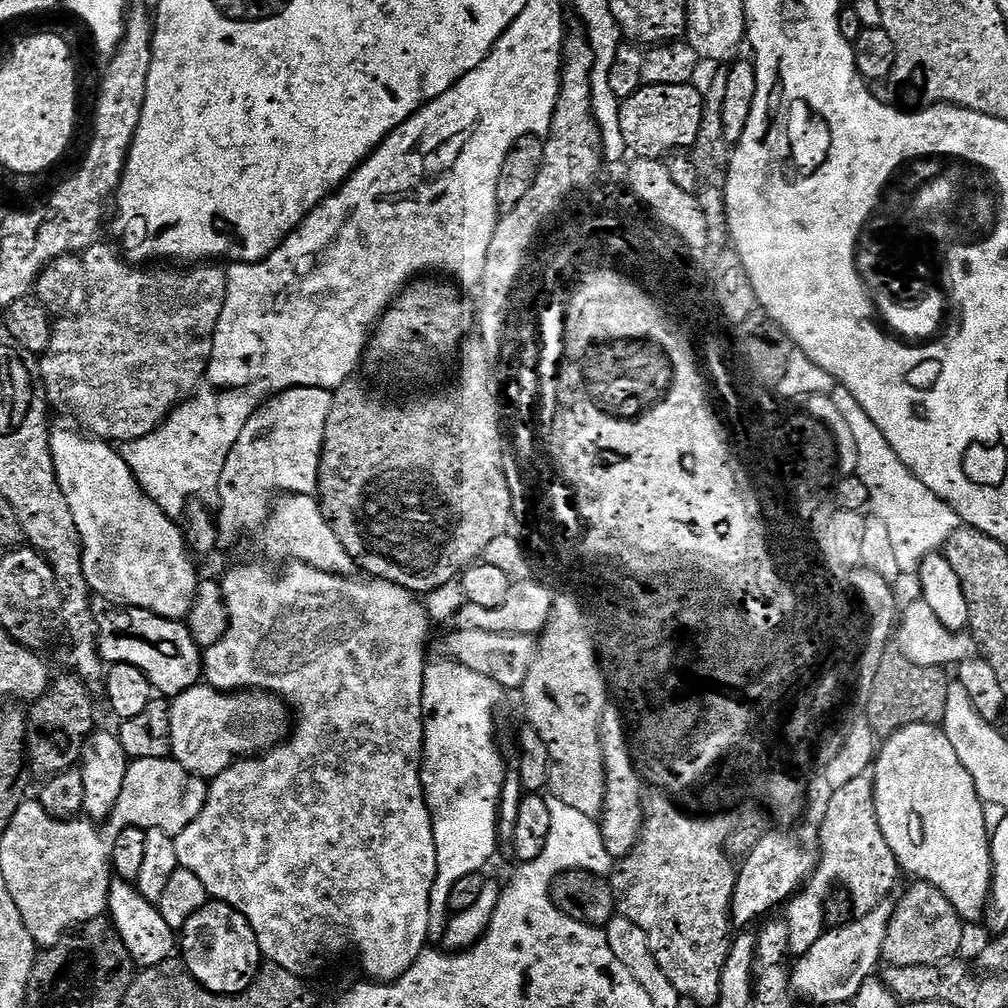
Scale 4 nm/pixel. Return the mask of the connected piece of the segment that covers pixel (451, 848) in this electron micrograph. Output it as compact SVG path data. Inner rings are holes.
M440 658L437 664L429 663L424 670L424 681L422 682L422 710L424 711L424 759L420 761L420 777L422 778L422 786L424 787L424 797L428 803L430 810L430 818L434 826L434 842L438 850L438 874L434 882L434 890L432 891L432 901L430 902L430 930L429 937L443 937L444 928L450 919L450 909L448 899L454 890L454 886L458 886L458 882L462 882L462 878L466 878L466 874L474 874L475 872L484 872L487 864L491 862L492 855L496 852L496 844L498 845L498 825L500 823L500 795L502 794L502 786L504 785L504 777L506 769L504 769L504 760L500 757L500 752L496 749L496 724L492 721L492 711L496 708L496 692L498 693L498 685L496 681L491 680L486 674L478 674L474 670L470 670L466 666L456 663L451 658Z

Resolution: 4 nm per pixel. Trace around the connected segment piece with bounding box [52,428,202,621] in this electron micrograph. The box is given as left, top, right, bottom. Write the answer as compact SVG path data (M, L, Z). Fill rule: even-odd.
M72 428L52 432L52 461L56 481L62 494L66 494L66 502L70 502L70 514L74 514L74 526L78 526L84 547L86 582L97 597L105 596L108 600L116 600L112 602L117 605L153 612L164 620L183 621L196 605L196 592L200 589L202 576L196 573L197 561L181 525L179 528L176 525L179 523L144 493L123 455L117 449L115 452L109 441L77 432Z

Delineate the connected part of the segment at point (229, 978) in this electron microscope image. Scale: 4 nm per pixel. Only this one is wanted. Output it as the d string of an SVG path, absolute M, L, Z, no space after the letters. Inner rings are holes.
M209 899L208 904L202 906L198 914L193 914L184 928L179 929L178 948L181 953L184 951L182 962L188 967L192 979L199 982L206 990L215 992L217 996L237 996L239 992L244 992L252 985L252 980L262 967L260 947L250 922L242 913L234 910L234 906L221 900Z

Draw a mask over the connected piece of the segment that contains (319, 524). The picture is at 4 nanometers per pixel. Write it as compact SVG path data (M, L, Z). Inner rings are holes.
M298 496L285 500L288 501L263 521L265 554L273 556L279 562L300 560L323 572L333 572L335 576L352 576L357 571L356 563L350 558L350 554L346 554L342 542L338 542L334 530L328 525L324 511L320 509L319 499Z

